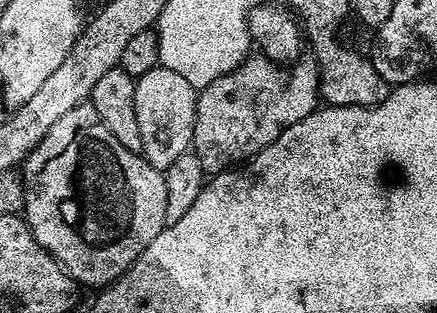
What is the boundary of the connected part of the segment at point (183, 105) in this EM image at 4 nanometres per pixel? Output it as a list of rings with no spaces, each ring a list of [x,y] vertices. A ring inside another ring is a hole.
[[[160,66],[147,70],[147,74],[136,77],[136,81],[135,118],[139,121],[139,134],[143,137],[143,155],[148,164],[164,170],[175,162],[175,158],[190,151],[198,89],[193,88],[187,78],[175,74],[175,70]]]

